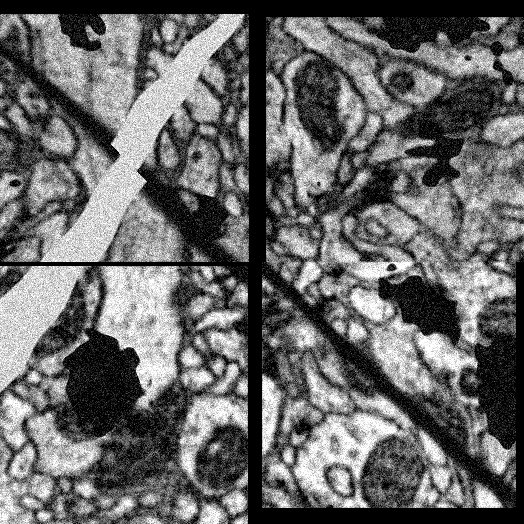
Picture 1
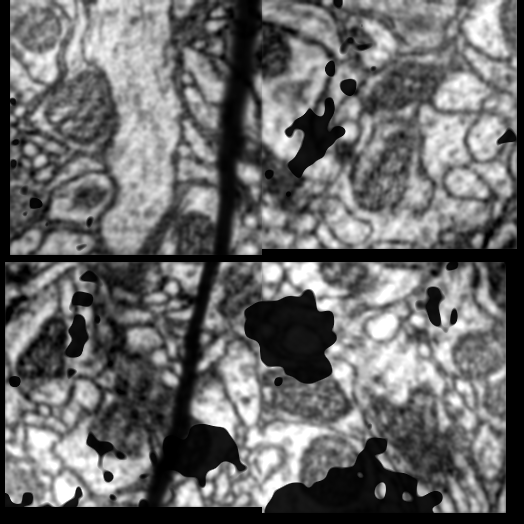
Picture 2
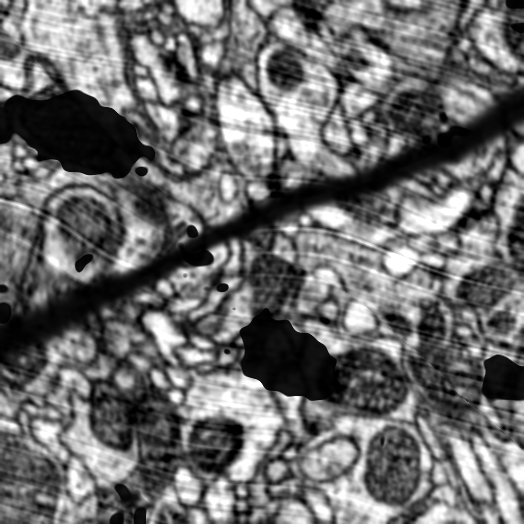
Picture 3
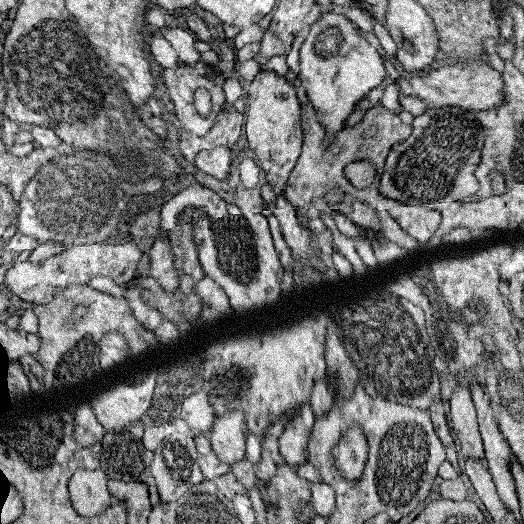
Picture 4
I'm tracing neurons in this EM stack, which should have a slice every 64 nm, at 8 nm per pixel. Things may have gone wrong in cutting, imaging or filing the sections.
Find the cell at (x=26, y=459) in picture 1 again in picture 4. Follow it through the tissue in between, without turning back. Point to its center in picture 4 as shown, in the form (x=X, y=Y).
(x=88, y=430)

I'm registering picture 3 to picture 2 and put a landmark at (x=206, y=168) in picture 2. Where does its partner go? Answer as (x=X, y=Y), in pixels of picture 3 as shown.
(x=168, y=178)

